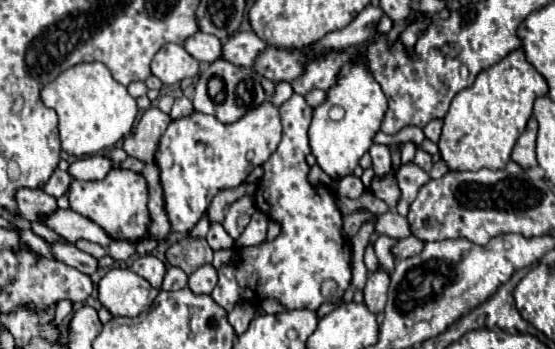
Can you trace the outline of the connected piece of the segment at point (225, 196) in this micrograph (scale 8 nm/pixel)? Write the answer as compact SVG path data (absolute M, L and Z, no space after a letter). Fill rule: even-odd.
M233 188L233 190L221 190L215 198L213 198L213 202L211 202L211 206L209 206L209 210L207 210L207 214L209 214L209 222L223 222L225 220L225 212L229 210L229 206L235 202L235 200L239 200L241 196L245 196L245 194L253 194L255 192L255 188Z

